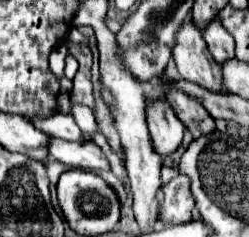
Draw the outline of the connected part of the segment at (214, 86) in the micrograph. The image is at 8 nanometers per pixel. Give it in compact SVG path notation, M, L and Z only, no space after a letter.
M185 23L179 29L177 45L173 47L173 59L185 81L211 89L213 93L229 93L223 89L221 67L215 65L201 31L197 31L193 23Z

